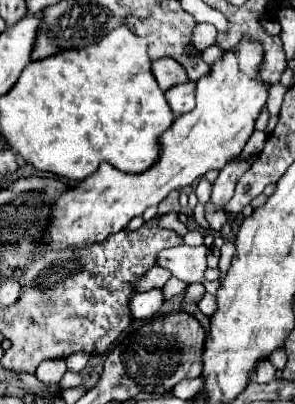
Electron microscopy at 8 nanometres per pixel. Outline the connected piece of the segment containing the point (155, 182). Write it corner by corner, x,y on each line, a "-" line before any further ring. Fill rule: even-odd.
243,39
243,43
239,43
235,53
225,53
221,61
215,61
211,65
211,73
197,81
197,91
195,91
197,107
193,111
177,117
173,121
173,125
159,137
159,147
161,147
159,159
143,173
123,173
123,171
115,169
113,165
103,163
103,167
99,167
99,171
95,175
87,177
77,187
71,187
67,193
63,193
57,199
45,239
49,243
53,243
55,247
85,247
91,243
99,243
99,241
107,239
111,233
125,229
133,217
143,215
143,211
147,207
157,205
161,199
165,199
169,195
169,191
187,187
195,179
203,177
209,169
221,169
229,159
241,155
247,139
251,137
251,133
255,129
253,123
267,101
267,83
263,83
257,77
261,59
263,59
263,53
261,53
259,43
255,43
253,39

